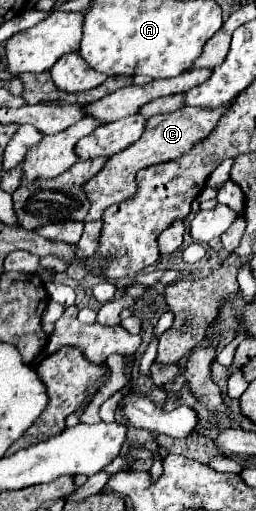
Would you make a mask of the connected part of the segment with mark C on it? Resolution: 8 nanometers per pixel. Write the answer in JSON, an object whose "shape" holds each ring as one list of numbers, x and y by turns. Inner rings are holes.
{"shape":[[233,101,223,105,223,107,217,107,217,109,203,109,203,107,187,105,187,107,179,109,179,111,161,113,161,115,151,117,143,137,139,141,135,141,133,145,129,145,129,149,123,149,121,153,109,157,105,169,101,173,97,173,97,177,93,177,91,181,85,183,85,191,89,193,89,199,91,199,91,209,89,209,87,221,101,219,101,215,103,215,103,211,107,207,111,207,115,203,123,203,123,201,135,197,137,195,135,175,137,175,139,169,155,165,155,163,177,159,177,157,185,155,187,151,191,151,199,141,207,139,213,133,219,119,231,109,231,105,233,105]]}

